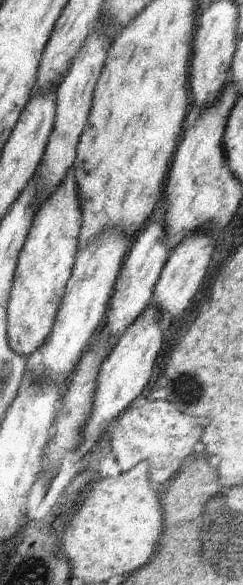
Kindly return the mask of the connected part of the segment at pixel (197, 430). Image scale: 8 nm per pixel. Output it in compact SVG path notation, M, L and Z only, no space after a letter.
M166 400L146 402L144 406L137 408L130 406L112 423L111 455L116 458L122 473L128 472L142 461L149 462L150 482L156 482L163 487L172 476L178 473L182 460L194 452L192 446L200 440L206 424L208 424L206 418L186 416Z

